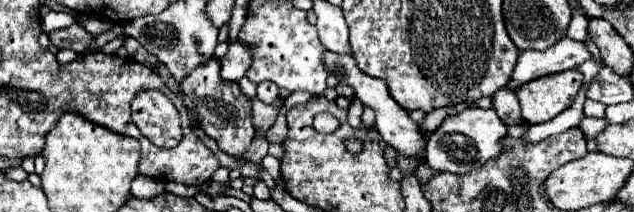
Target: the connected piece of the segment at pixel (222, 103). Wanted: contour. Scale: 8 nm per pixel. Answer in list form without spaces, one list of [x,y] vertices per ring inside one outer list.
[[[211,56],[207,58],[207,62],[193,68],[193,72],[181,80],[181,88],[183,88],[183,94],[195,104],[203,132],[211,136],[213,140],[217,140],[217,144],[227,154],[243,156],[243,152],[249,148],[255,134],[253,116],[249,118],[249,122],[241,122],[241,130],[237,130],[237,90],[241,88],[237,82],[223,80],[219,72],[221,72],[221,64],[215,56]]]

